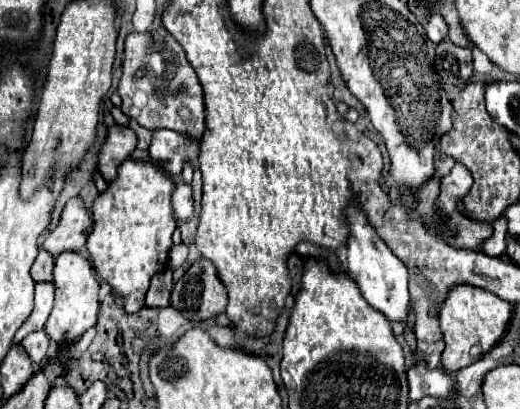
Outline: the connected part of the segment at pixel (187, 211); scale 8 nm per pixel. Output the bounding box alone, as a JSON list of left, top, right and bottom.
[173,180,193,220]

